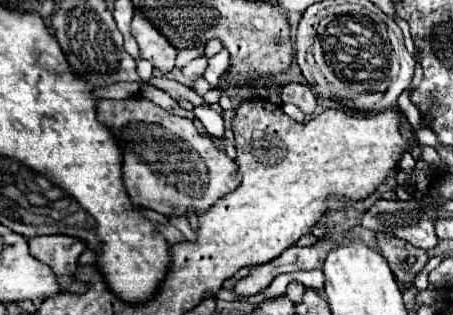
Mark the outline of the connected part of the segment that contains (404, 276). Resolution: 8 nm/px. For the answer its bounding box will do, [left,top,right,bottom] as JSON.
[376,233,428,285]

